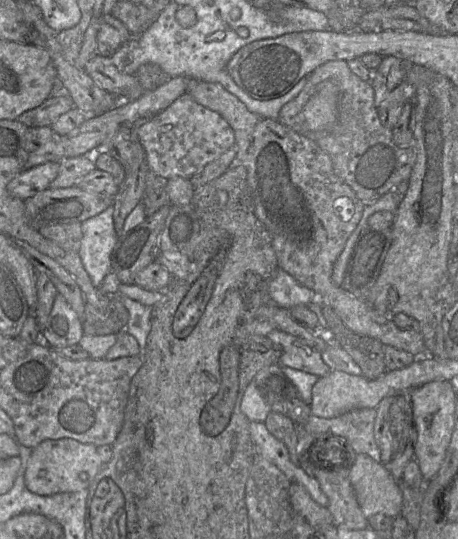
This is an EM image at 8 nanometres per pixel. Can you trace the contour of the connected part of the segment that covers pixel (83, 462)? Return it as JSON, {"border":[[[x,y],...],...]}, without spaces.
{"border":[[[69,438],[45,440],[32,448],[26,466],[25,486],[30,492],[41,496],[77,492],[89,487],[103,465],[97,447],[92,444]]]}

